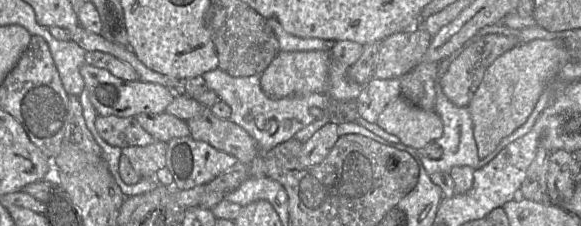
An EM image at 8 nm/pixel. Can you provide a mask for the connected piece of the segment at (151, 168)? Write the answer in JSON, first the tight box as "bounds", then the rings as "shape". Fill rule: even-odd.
{"bounds":[121,141,167,177],"shape":[[[155,141],[146,146],[129,146],[121,148],[121,154],[130,162],[135,172],[141,177],[155,177],[156,172],[166,165],[166,148],[167,143]]]}

